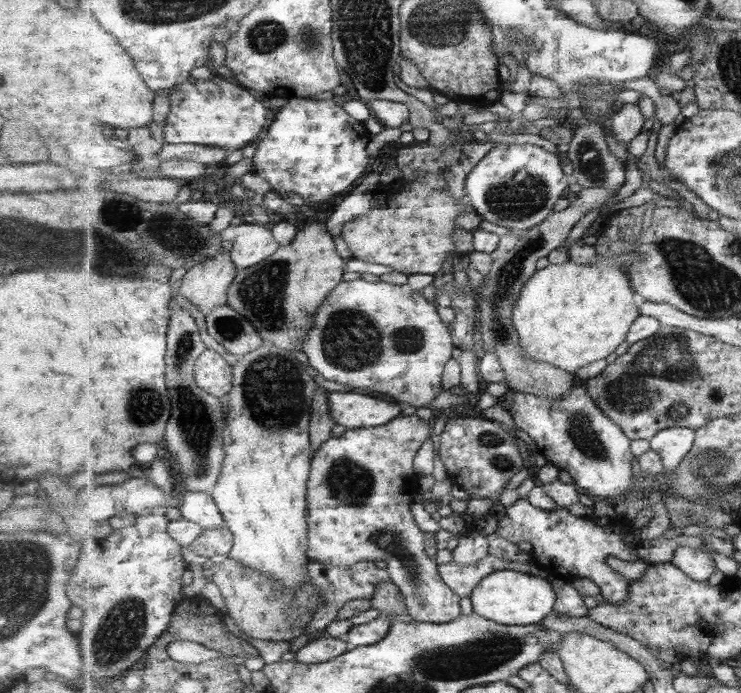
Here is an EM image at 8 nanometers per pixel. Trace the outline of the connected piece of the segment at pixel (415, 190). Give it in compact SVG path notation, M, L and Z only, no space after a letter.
M425 173L413 179L403 178L403 184L405 188L402 190L391 189L393 196L387 205L379 204L376 206L376 211L347 222L342 229L342 238L355 259L388 266L406 276L411 274L435 275L441 272L449 256L453 257L457 254L455 236L452 235L459 228L457 218L467 212L471 201L468 198L462 198L462 202L458 202L452 194L448 194L445 190L449 188L449 183L443 175Z

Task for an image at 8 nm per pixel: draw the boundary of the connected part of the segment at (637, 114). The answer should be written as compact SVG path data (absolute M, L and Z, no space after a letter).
M637 103L623 104L621 110L611 117L609 126L611 138L620 144L627 145L635 136L639 136L646 120Z

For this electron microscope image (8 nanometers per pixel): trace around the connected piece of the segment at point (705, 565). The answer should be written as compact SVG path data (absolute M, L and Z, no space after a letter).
M680 547L672 562L697 582L707 582L717 572L715 558L707 548L703 550L701 547Z

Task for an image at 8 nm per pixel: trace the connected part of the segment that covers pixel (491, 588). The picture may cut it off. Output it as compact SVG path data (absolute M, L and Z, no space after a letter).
M498 570L479 582L471 594L474 613L509 626L541 624L555 610L557 591L549 578L517 570Z

